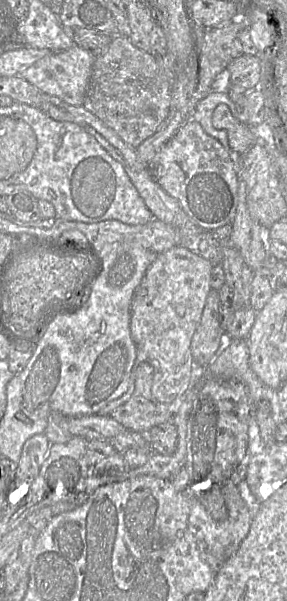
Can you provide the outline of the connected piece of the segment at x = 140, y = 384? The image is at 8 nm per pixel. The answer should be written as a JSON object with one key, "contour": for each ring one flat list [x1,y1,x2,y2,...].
{"contour":[[147,362,138,364,136,375,130,382,135,386,131,398,115,409,110,417,136,432,148,432,154,426,172,421,169,404,158,401,151,393,152,379,153,367]]}

